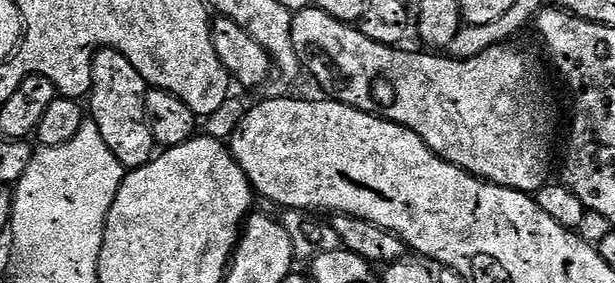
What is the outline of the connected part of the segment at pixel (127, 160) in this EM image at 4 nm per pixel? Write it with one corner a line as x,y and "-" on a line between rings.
113,49
95,50
92,59
92,92
90,94
92,113
90,109
90,119
98,127
106,147
110,147
110,151
114,151
118,163
122,163
125,170
128,171
142,167
147,161
151,161
154,150
157,148
157,143
152,137
148,120
144,114
144,96
148,94
149,88
148,82
142,79
142,75
138,75
138,71
134,71
134,63
130,63
130,59
126,59
126,55

